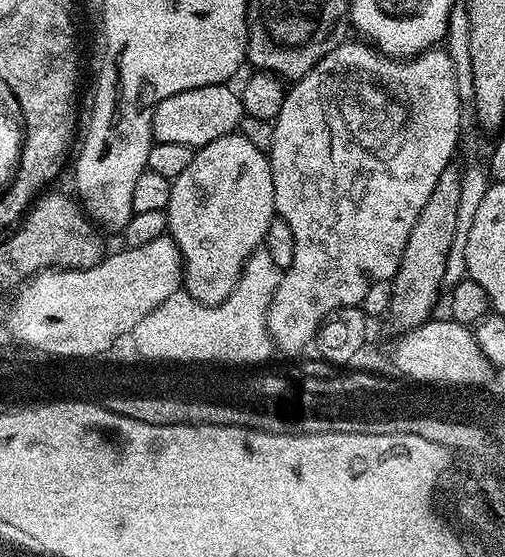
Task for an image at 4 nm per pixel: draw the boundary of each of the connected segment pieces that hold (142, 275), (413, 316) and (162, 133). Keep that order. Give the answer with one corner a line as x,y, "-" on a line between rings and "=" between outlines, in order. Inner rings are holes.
170,235
154,238
146,246
121,249
89,268
49,266
23,281
10,300
15,307
12,332
20,342
52,352
91,353
102,346
112,348
115,340
131,334
150,310
181,291
184,261
=
450,162
442,170
438,184
435,186
422,214
410,232
410,238
403,250
399,267
390,283
392,286
391,304
386,313
389,328
403,334
412,331
418,325
431,317
431,312
439,290
443,289
443,276
446,268
447,257
452,246
456,232
456,217
460,197
461,178
463,167
=
227,83
211,84
194,90
186,90
182,94
174,94
156,105
152,112
152,138
157,144
162,142
182,142
182,146
190,146
194,150
204,144
220,141
230,136
240,127
240,116
245,115
244,106
240,102
237,89

